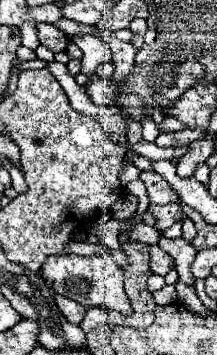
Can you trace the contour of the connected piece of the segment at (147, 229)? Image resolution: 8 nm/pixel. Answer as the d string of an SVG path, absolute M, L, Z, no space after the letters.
M136 224L130 232L130 238L132 240L138 240L138 242L144 242L144 244L158 244L160 240L160 232L148 224Z

